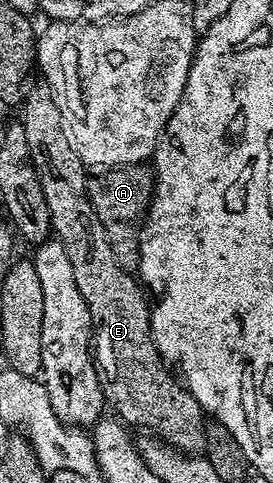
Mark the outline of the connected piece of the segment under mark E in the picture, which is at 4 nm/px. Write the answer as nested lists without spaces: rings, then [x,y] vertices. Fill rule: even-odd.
[[[39,83],[35,89],[33,86],[27,92],[20,112],[22,112],[20,123],[24,127],[24,139],[28,139],[28,151],[32,155],[34,170],[40,179],[40,188],[44,190],[44,200],[48,203],[53,236],[64,247],[72,263],[76,287],[80,287],[80,295],[84,295],[84,303],[88,303],[88,311],[94,324],[92,334],[94,363],[98,366],[98,378],[105,404],[109,408],[111,405],[119,413],[115,414],[127,426],[135,425],[138,429],[147,429],[150,432],[147,434],[166,442],[180,453],[194,455],[205,450],[207,422],[204,420],[200,403],[196,403],[196,399],[186,389],[185,384],[176,379],[175,374],[167,368],[158,355],[158,348],[154,346],[150,334],[150,305],[147,294],[139,278],[133,272],[123,269],[118,263],[118,255],[114,252],[110,237],[100,223],[86,190],[87,166],[82,164],[74,149],[74,143],[70,140],[69,132],[60,115],[60,107],[50,86],[45,83]]]

